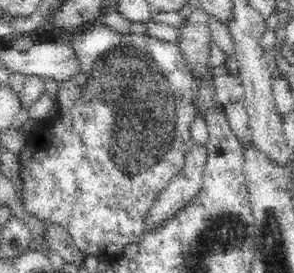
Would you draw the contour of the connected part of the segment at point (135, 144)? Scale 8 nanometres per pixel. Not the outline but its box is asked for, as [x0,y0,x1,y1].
[16,19,197,256]

